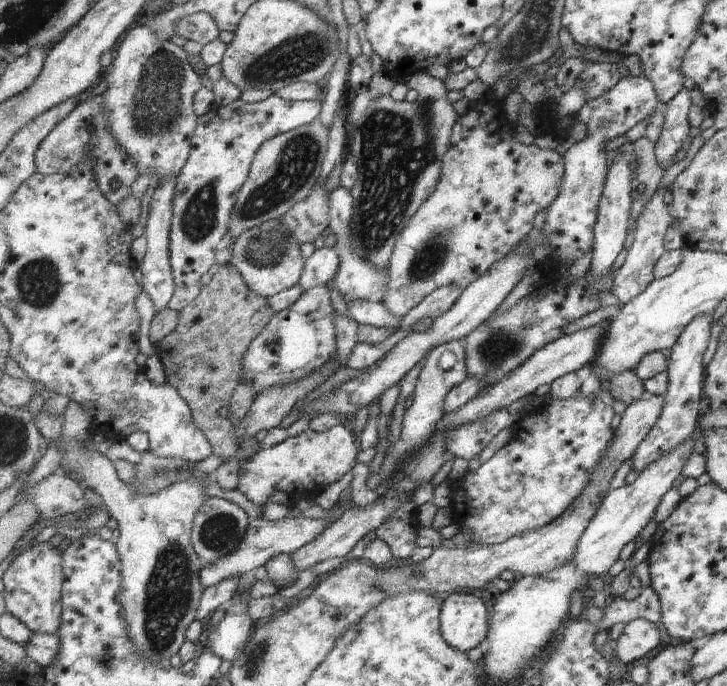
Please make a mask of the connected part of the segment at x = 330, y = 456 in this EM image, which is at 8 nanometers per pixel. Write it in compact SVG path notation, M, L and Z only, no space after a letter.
M342 424L323 432L307 429L283 442L257 451L252 457L240 461L238 491L260 507L267 503L271 494L286 492L294 501L316 496L329 484L337 483L353 470L360 448L357 437Z

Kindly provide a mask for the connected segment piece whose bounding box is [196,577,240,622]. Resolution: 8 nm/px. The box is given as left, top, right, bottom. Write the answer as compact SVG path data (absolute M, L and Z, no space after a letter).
M233 577L221 581L214 587L205 589L196 614L196 620L206 622L216 609L229 604L230 600L236 596L239 579L240 577Z

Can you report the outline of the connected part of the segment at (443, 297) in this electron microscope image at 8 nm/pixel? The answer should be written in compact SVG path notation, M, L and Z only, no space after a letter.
M457 285L438 288L437 291L433 291L427 298L424 298L419 306L410 310L409 314L402 318L401 328L407 329L410 333L413 330L413 326L423 318L438 319L455 306L463 291L464 289Z

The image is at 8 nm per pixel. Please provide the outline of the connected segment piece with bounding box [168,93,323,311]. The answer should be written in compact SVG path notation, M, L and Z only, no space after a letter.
M274 93L257 103L247 103L239 99L229 106L213 105L206 114L200 116L192 140L191 156L178 176L174 198L174 215L170 230L170 265L176 282L176 293L168 304L169 309L182 311L186 306L193 304L201 294L201 278L217 262L215 254L227 238L239 191L248 181L253 161L256 160L256 154L260 152L264 142L317 120L322 114L322 109L321 101L290 101Z

